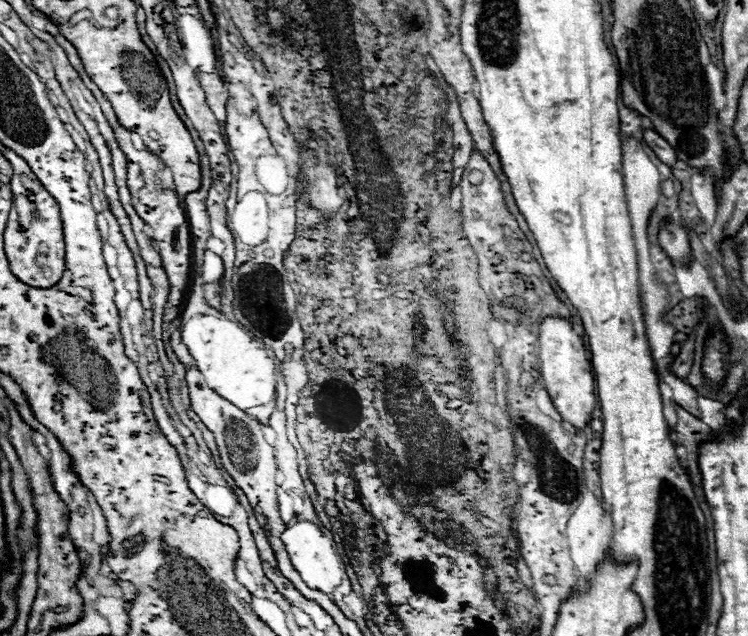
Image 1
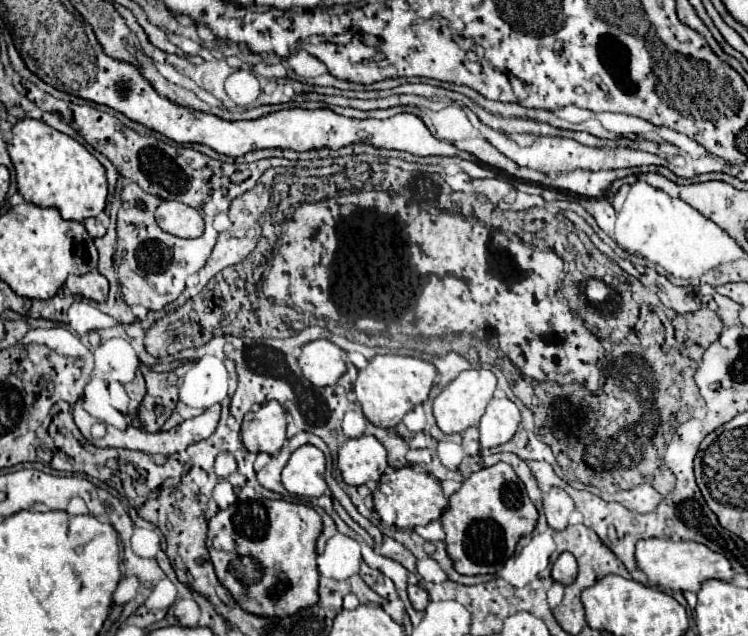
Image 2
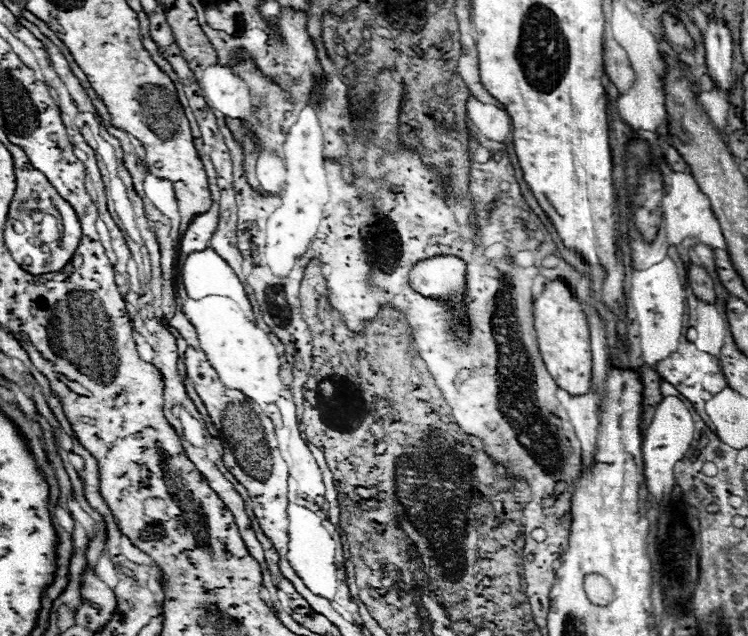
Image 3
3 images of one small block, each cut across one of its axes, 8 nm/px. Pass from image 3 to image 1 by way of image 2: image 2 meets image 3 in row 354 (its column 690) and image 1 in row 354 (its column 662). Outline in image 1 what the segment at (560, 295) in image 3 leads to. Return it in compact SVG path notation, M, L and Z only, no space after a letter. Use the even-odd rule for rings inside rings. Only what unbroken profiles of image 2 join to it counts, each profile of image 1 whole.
M548 316L540 324L538 344L540 344L538 356L542 364L540 376L544 380L544 388L548 390L562 420L570 422L576 430L582 430L594 412L594 376L584 340L574 332L572 324L566 318Z

